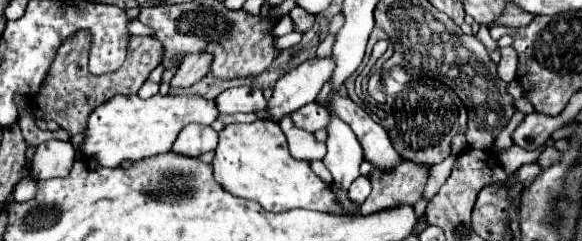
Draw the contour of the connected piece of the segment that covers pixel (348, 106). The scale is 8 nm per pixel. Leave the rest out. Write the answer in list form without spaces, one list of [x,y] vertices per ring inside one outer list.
[[[343,92],[337,94],[337,98],[327,98],[323,106],[327,102],[333,102],[333,112],[341,120],[345,120],[355,132],[357,140],[363,146],[363,158],[367,162],[371,162],[377,170],[383,170],[383,172],[393,170],[401,162],[401,156],[393,148],[385,128],[375,120],[371,120],[371,116],[359,104],[355,104]]]

